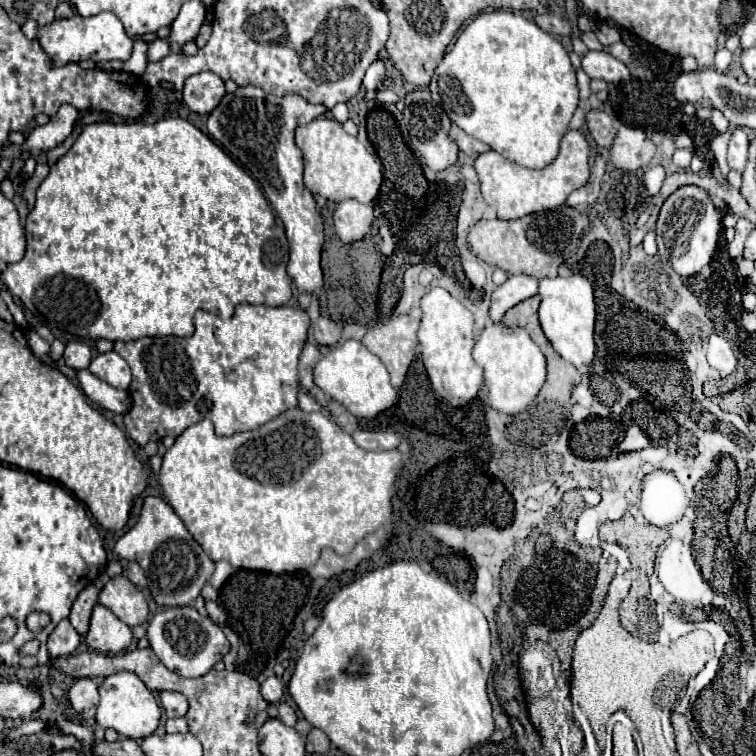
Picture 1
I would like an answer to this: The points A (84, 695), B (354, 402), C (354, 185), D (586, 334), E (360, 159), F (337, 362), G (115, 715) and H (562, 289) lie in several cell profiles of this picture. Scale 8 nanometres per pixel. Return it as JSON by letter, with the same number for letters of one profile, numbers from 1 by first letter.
{"A":1,"B":2,"C":3,"D":4,"E":3,"F":2,"G":5,"H":4}

